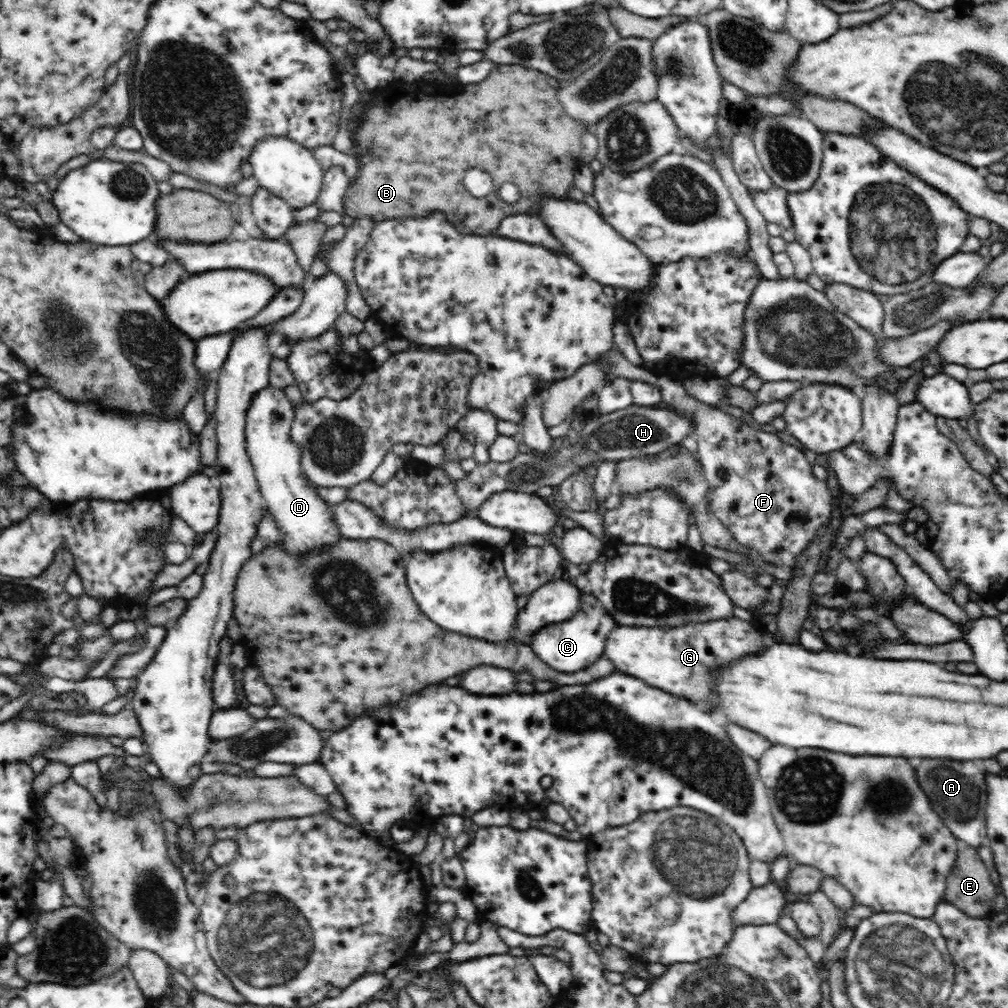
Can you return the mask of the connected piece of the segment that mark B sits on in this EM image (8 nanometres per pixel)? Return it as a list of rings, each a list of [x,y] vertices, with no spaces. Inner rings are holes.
[[[494,65],[490,71],[489,77],[485,78],[478,84],[452,84],[446,85],[440,81],[429,82],[419,81],[405,84],[401,82],[384,90],[372,91],[366,89],[361,97],[361,102],[365,106],[362,118],[358,118],[351,127],[351,138],[353,140],[354,152],[353,157],[359,164],[359,175],[355,180],[349,182],[343,198],[343,210],[345,214],[352,218],[362,218],[369,216],[377,223],[386,218],[409,218],[430,214],[430,210],[426,206],[430,206],[430,202],[438,202],[438,206],[446,206],[446,210],[450,210],[450,216],[447,220],[452,223],[462,234],[488,235],[498,228],[498,224],[510,216],[510,214],[534,214],[538,213],[538,202],[544,196],[553,196],[554,198],[570,198],[570,186],[574,182],[574,170],[579,164],[580,150],[582,148],[582,134],[591,129],[584,127],[582,123],[576,123],[572,116],[564,110],[561,102],[558,100],[557,92],[562,82],[549,74],[537,71],[536,69],[527,69],[520,65]],[[470,168],[480,168],[491,174],[494,190],[483,197],[475,197],[471,195],[463,187],[463,175]],[[504,182],[512,182],[518,187],[520,198],[515,203],[507,203],[500,198],[498,190]]]

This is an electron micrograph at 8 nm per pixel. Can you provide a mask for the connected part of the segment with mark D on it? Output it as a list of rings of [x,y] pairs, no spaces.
[[[268,386],[250,403],[246,414],[246,444],[254,476],[261,492],[265,510],[269,510],[280,531],[278,543],[293,556],[304,556],[318,552],[324,546],[336,544],[343,538],[334,515],[332,505],[326,503],[312,487],[306,473],[302,471],[302,449],[290,439],[290,426],[294,422],[294,406],[280,389]]]

